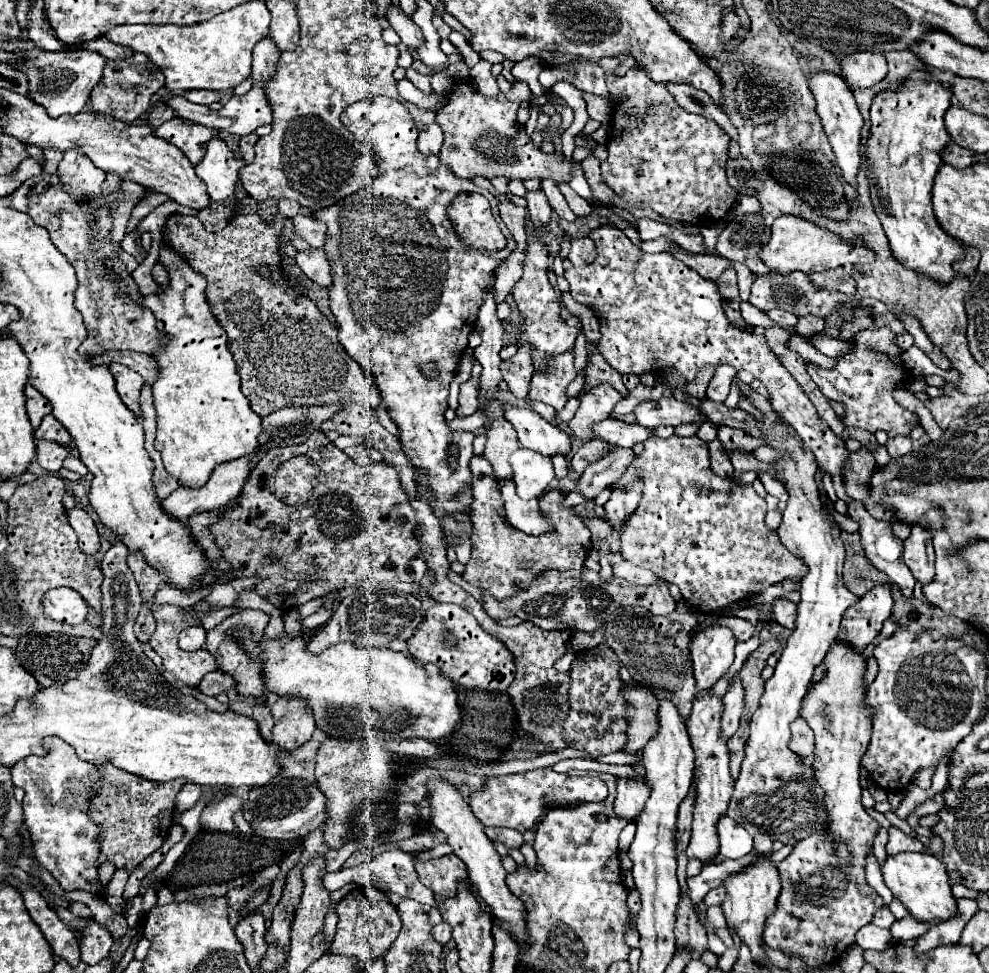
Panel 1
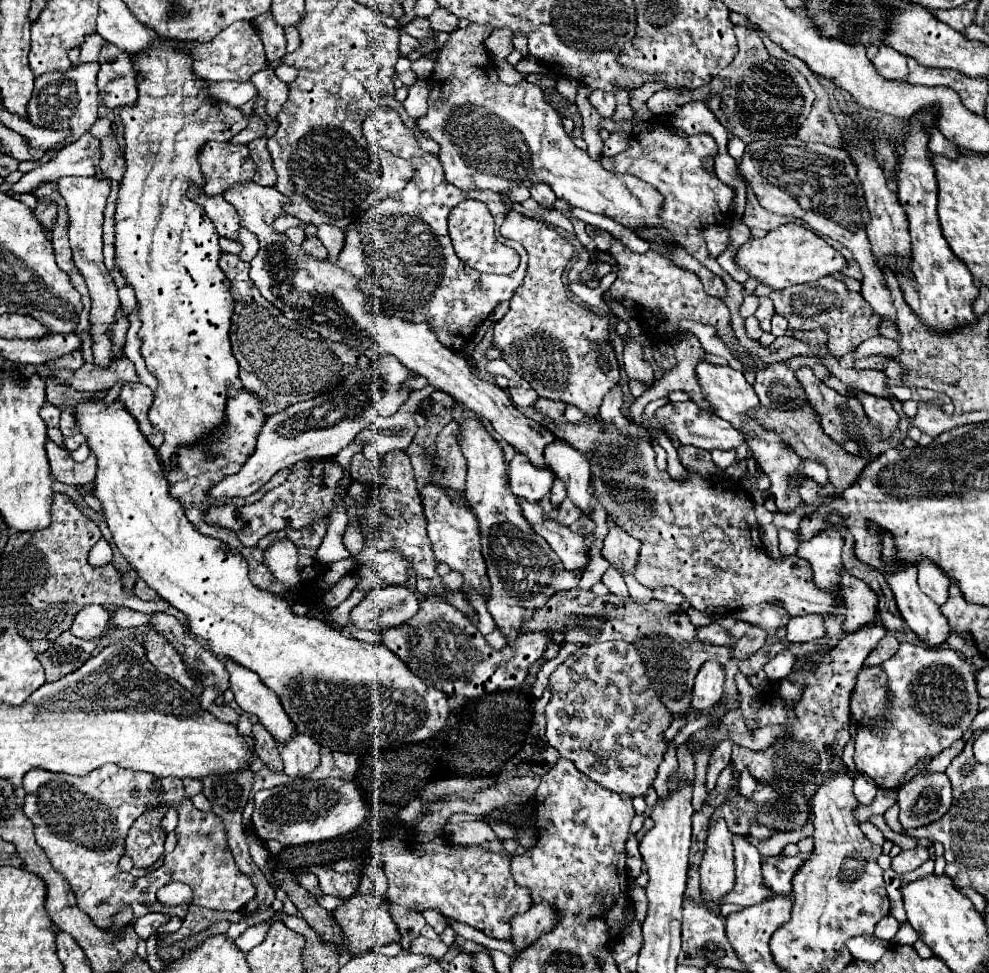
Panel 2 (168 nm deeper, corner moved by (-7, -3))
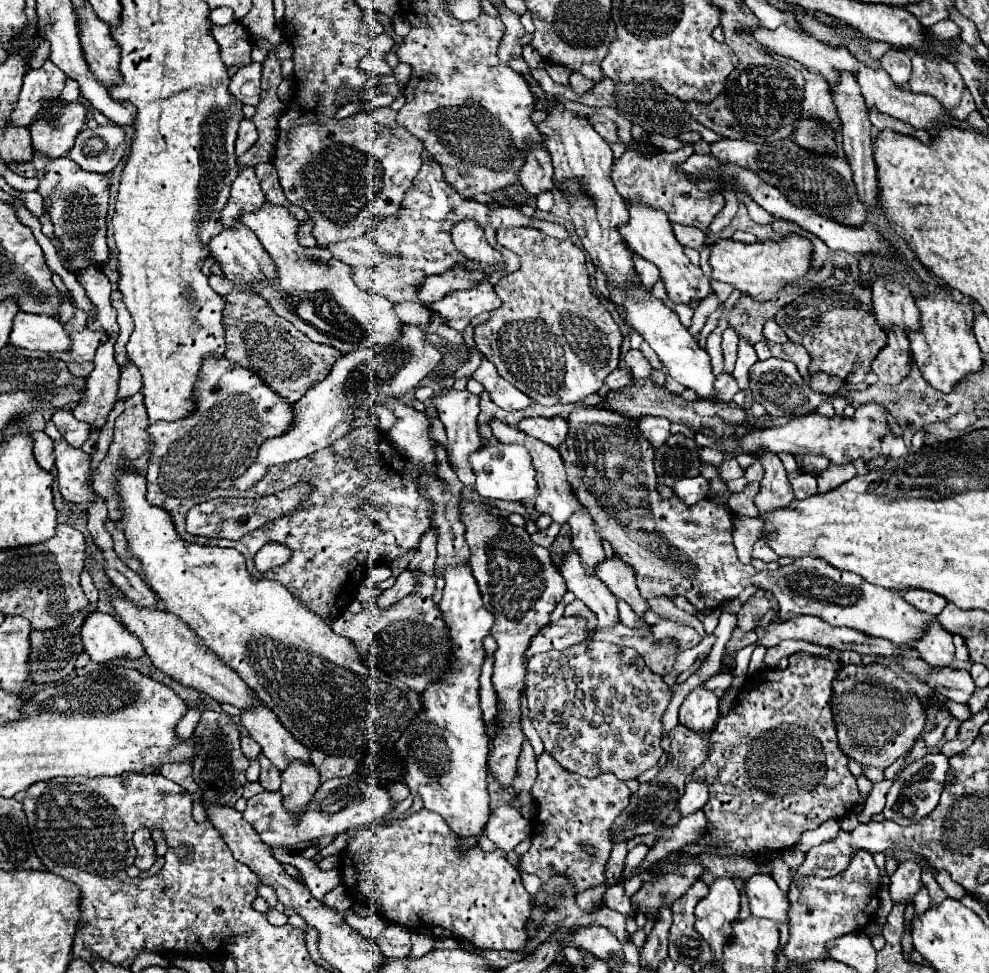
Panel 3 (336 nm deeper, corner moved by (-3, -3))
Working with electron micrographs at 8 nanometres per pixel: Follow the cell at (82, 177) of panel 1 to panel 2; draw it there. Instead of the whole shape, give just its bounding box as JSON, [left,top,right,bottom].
[59,175,119,367]

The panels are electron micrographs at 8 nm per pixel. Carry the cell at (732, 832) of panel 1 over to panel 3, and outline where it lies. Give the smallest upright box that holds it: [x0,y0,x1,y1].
[743,877,789,923]

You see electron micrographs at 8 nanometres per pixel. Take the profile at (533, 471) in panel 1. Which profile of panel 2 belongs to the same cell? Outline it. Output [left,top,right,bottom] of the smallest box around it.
[509,453,553,503]

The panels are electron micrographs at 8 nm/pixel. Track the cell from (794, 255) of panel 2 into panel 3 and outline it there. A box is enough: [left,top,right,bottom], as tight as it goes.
[709,235,811,301]

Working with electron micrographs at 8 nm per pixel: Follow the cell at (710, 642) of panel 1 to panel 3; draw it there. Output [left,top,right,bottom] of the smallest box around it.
[679,687,719,733]

